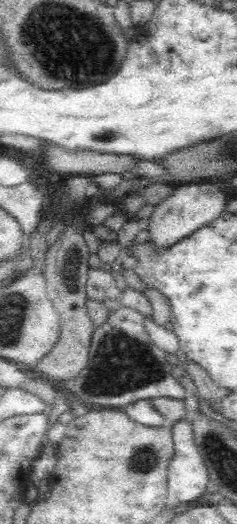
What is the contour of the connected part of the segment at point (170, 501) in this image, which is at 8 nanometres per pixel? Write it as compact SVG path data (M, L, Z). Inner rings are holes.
M180 422L174 425L174 452L167 470L167 507L174 508L185 501L194 501L200 496L206 495L210 480L207 466L202 458L201 450L198 450L190 422Z

